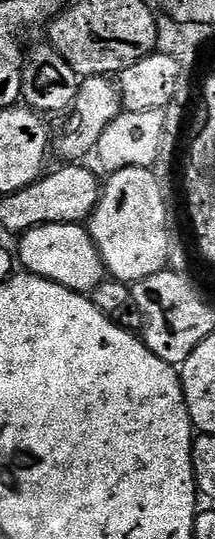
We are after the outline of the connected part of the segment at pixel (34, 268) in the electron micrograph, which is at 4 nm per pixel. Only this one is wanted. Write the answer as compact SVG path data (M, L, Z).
M77 222L45 224L26 230L19 239L17 262L26 273L36 274L84 296L90 295L105 277L103 261L91 239L90 229Z

